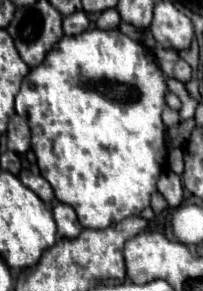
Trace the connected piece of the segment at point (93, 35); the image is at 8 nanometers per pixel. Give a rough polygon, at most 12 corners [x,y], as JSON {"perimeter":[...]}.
{"perimeter":[[120,30],[56,42],[20,96],[84,228],[140,216],[166,78]]}

